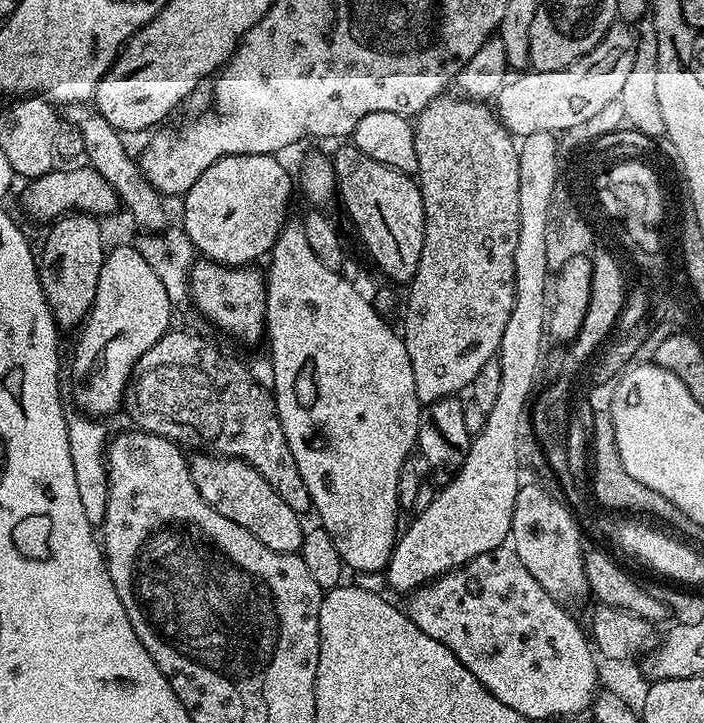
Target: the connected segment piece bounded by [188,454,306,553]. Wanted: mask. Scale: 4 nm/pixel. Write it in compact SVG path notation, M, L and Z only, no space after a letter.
M193 455L188 462L194 486L198 486L198 494L202 494L202 498L206 498L206 502L214 506L218 514L250 530L250 534L254 534L258 542L270 546L270 550L299 553L304 541L305 525L300 525L301 517L297 512L290 510L290 506L286 506L286 502L278 498L274 486L270 486L270 482L266 482L266 478L262 478L262 474L258 474L258 470L254 470L244 460L233 460L231 456L207 455Z

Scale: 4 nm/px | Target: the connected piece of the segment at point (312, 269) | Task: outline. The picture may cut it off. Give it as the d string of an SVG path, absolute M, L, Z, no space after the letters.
M295 218L289 219L280 237L274 242L270 259L267 261L266 283L268 285L268 297L266 298L266 345L270 351L270 359L274 370L274 384L271 391L276 397L276 413L282 422L282 430L286 434L286 442L290 442L290 454L294 454L294 462L298 462L298 474L302 474L302 482L306 482L306 490L312 499L312 507L315 515L320 515L319 527L330 534L334 542L334 550L342 558L345 569L356 572L380 572L383 573L388 566L388 559L392 553L392 547L396 545L398 527L396 528L396 515L401 515L402 509L398 500L399 472L409 459L408 451L417 447L416 435L420 425L422 405L418 394L414 390L414 370L410 366L410 354L406 354L401 333L392 328L387 328L385 317L376 310L376 305L368 300L344 277L344 274L330 270L314 258L314 250L310 250L310 242L306 242L301 221Z

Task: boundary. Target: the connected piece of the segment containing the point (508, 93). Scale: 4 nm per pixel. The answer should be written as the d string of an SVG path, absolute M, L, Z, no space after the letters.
M617 22L594 50L570 66L553 72L528 70L517 75L520 77L516 81L505 83L504 89L494 97L496 115L517 138L543 132L564 134L572 126L585 126L598 110L620 99L626 77L633 69L636 39L637 33L627 23Z

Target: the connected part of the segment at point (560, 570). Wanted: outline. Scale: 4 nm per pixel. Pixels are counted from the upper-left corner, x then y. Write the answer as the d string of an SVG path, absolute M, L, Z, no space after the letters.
M521 483L518 498L514 498L510 547L518 554L522 566L530 570L534 582L538 582L550 598L568 606L571 600L589 599L590 596L584 565L586 548L580 545L582 529L573 509L556 496L551 496L540 484Z

